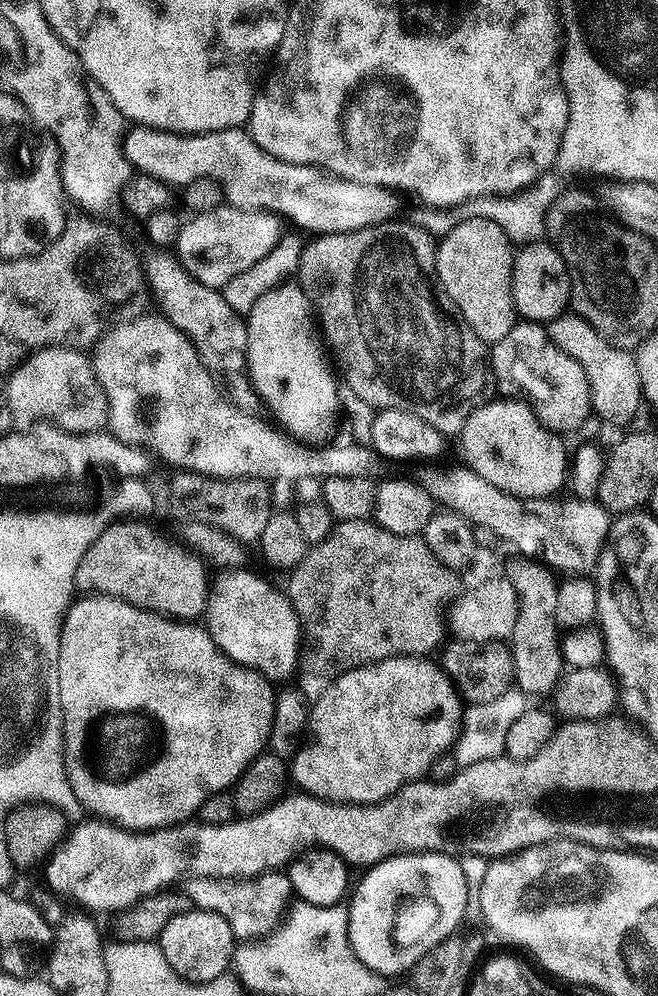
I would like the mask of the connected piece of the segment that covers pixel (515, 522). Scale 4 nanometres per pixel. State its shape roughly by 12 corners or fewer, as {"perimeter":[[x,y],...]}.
{"perimeter":[[468,466],[432,499],[560,574],[595,573],[613,517],[523,500]]}

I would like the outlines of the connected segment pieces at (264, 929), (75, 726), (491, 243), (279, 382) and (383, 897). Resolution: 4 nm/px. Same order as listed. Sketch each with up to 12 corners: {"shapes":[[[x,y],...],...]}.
{"shapes":[[[278,870],[235,880],[197,876],[186,891],[240,942],[280,927],[294,900]],[[113,596],[60,627],[93,817],[183,824],[265,751],[276,692]],[[486,218],[436,245],[436,276],[477,338],[518,323],[514,245]],[[299,283],[246,314],[255,393],[296,436],[330,435],[338,380]],[[460,860],[373,864],[346,904],[371,972],[407,973],[468,911]]]}

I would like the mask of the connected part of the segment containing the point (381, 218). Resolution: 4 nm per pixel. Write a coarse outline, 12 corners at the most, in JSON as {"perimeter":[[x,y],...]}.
{"perimeter":[[132,126],[124,153],[169,186],[214,178],[233,208],[312,234],[397,215],[397,195],[266,154],[244,128]]}

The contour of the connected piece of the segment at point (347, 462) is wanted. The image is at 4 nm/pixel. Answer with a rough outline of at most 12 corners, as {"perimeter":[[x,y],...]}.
{"perimeter":[[163,315],[91,362],[110,431],[177,469],[269,482],[369,475],[233,404]]}

